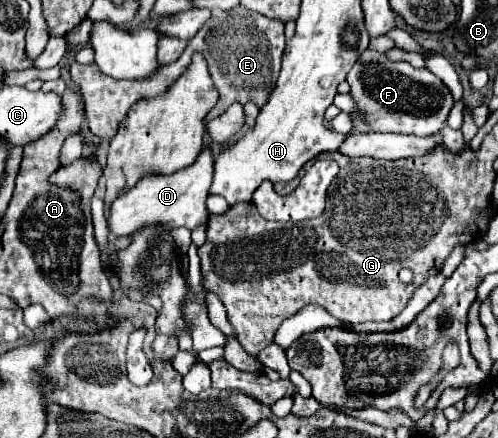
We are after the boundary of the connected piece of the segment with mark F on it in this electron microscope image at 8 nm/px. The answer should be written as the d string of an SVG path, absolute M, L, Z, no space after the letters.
M366 49L362 57L356 61L356 65L350 69L346 81L350 83L350 93L354 101L358 103L358 109L364 115L364 121L368 127L354 127L356 133L368 133L368 131L392 131L392 133L406 133L406 135L416 135L416 137L430 137L436 135L442 125L446 123L446 117L454 105L452 95L448 87L428 69L414 69L406 61L392 61L388 59L386 53Z

